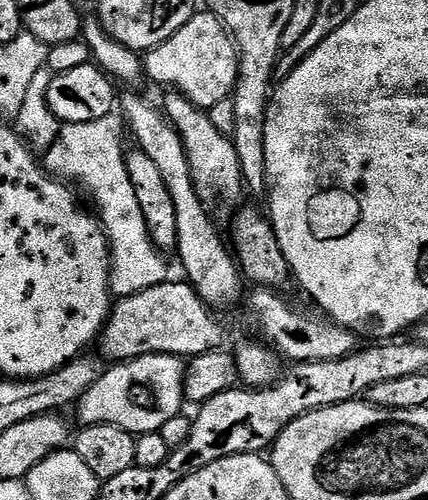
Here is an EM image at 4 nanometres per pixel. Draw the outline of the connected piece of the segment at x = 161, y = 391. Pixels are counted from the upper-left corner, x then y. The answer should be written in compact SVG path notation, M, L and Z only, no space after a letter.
M142 355L129 359L126 363L108 366L98 380L80 398L77 404L80 424L83 427L93 425L117 425L136 437L145 433L160 432L167 421L181 414L185 407L184 386L186 383L188 364L177 355Z

